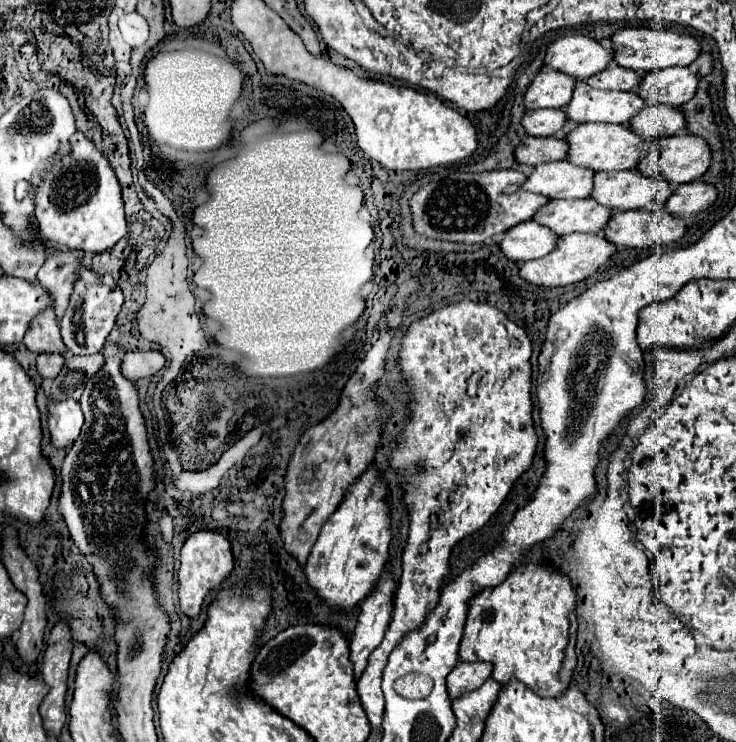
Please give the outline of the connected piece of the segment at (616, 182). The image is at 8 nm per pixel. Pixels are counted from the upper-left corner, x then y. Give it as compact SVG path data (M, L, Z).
M635 169L595 173L591 191L591 199L613 211L663 207L669 195L671 187L663 177L647 179Z

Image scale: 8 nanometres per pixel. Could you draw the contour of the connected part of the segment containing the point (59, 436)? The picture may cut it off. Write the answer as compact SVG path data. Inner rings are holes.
M75 399L47 403L49 409L49 433L55 447L69 447L83 427L83 411Z

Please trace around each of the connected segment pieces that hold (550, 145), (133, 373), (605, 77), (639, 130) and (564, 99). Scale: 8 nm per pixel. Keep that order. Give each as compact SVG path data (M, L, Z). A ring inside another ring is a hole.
M523 137L519 147L515 149L515 161L519 165L537 167L539 163L559 161L567 157L567 143L555 137Z
M129 351L123 357L121 371L125 379L137 381L141 377L153 377L159 369L163 369L165 357L159 351Z
M609 65L601 73L587 79L587 83L597 89L601 89L601 87L637 87L639 81L641 81L639 73L623 69L619 65Z
M669 105L647 107L629 121L629 129L643 139L669 137L685 129L685 119L681 111Z
M543 69L537 73L537 77L529 83L525 91L525 107L527 109L541 109L541 107L553 107L561 109L571 101L575 79L553 71Z

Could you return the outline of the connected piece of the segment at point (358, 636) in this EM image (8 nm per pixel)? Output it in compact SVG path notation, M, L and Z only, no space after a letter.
M385 573L377 583L375 591L361 603L361 613L357 617L357 627L349 641L349 659L353 663L355 681L359 681L361 673L369 663L369 655L381 643L383 633L391 621L391 597L395 583L391 575Z

